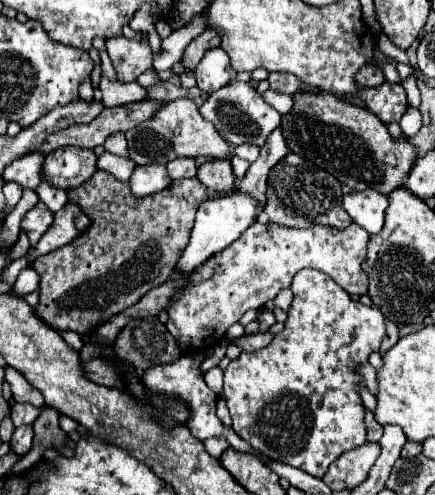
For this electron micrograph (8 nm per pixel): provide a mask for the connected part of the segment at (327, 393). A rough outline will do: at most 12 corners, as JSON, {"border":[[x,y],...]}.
{"border":[[313,268],[225,368],[235,432],[323,478],[367,442],[385,314]]}

